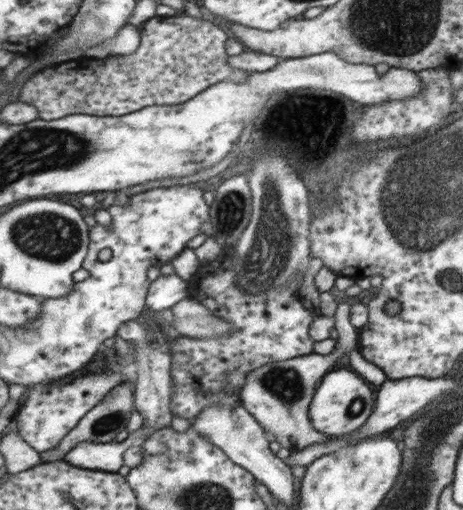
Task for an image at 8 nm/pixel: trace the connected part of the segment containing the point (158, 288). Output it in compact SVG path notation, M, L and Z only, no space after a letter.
M177 274L160 275L148 285L146 307L152 312L169 309L189 297L187 283Z

